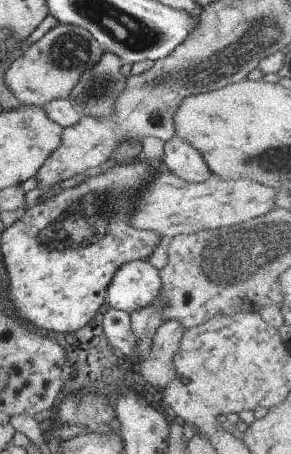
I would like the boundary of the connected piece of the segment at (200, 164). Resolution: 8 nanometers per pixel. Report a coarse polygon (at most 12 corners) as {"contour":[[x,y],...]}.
{"contour":[[187,141],[165,142],[165,170],[187,183],[203,183],[212,172]]}

